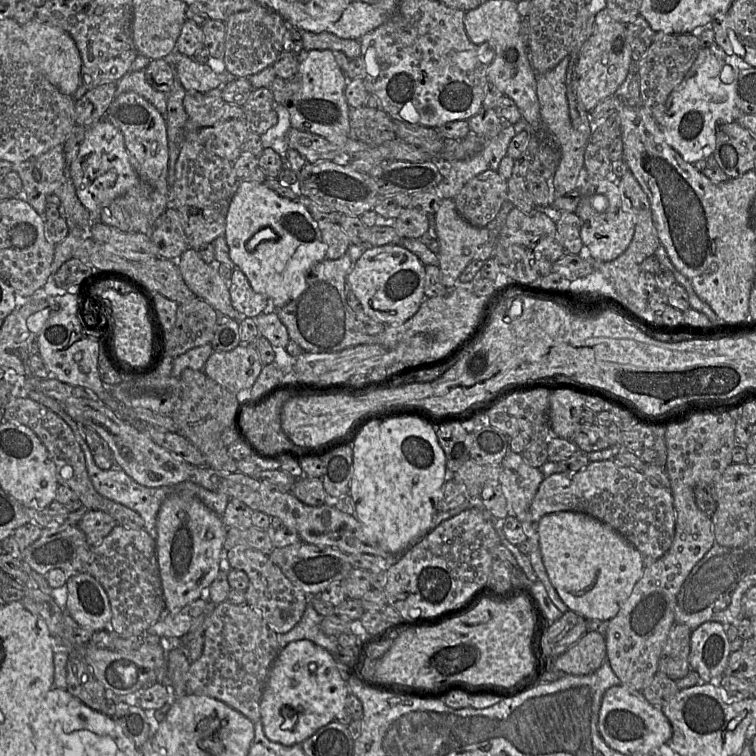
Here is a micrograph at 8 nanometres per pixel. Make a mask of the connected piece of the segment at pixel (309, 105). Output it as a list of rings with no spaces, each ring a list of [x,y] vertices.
[[[301,32],[304,51],[299,55],[300,63],[296,74],[286,80],[286,103],[283,105],[275,102],[278,121],[261,135],[263,148],[272,148],[280,157],[288,155],[287,133],[292,127],[322,136],[334,144],[343,144],[350,137],[350,106],[344,94],[347,78],[337,63],[334,52],[343,52],[349,59],[358,57],[361,55],[359,40],[340,38],[330,32]]]

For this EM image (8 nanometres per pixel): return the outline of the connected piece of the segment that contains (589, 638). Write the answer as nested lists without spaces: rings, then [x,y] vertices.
[[[587,632],[564,654],[553,660],[552,669],[565,674],[585,676],[598,670],[606,659],[605,636]]]

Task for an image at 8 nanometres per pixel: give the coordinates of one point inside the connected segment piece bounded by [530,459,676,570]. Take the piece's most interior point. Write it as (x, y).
(623, 498)

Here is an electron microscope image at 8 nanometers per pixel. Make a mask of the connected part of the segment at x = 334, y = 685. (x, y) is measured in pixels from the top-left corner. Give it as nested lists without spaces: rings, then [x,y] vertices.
[[[298,640],[290,642],[284,648],[279,650],[278,655],[270,668],[270,672],[262,692],[262,697],[260,700],[260,713],[264,733],[269,740],[281,743],[283,745],[301,744],[304,740],[312,736],[318,729],[336,720],[338,713],[346,707],[346,699],[348,695],[348,684],[342,677],[342,674],[337,667],[337,659],[329,651],[321,646],[316,645],[310,640]]]

